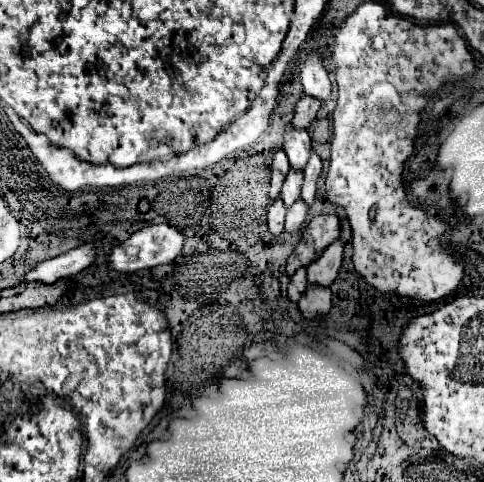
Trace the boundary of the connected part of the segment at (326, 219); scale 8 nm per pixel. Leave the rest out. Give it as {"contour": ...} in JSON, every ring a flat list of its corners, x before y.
{"contour":[[321,214,311,220,311,224,303,230,303,240,295,248,295,252,287,260,287,274,295,274,297,268,309,266,323,254,329,242,339,238,339,218,335,214]]}

